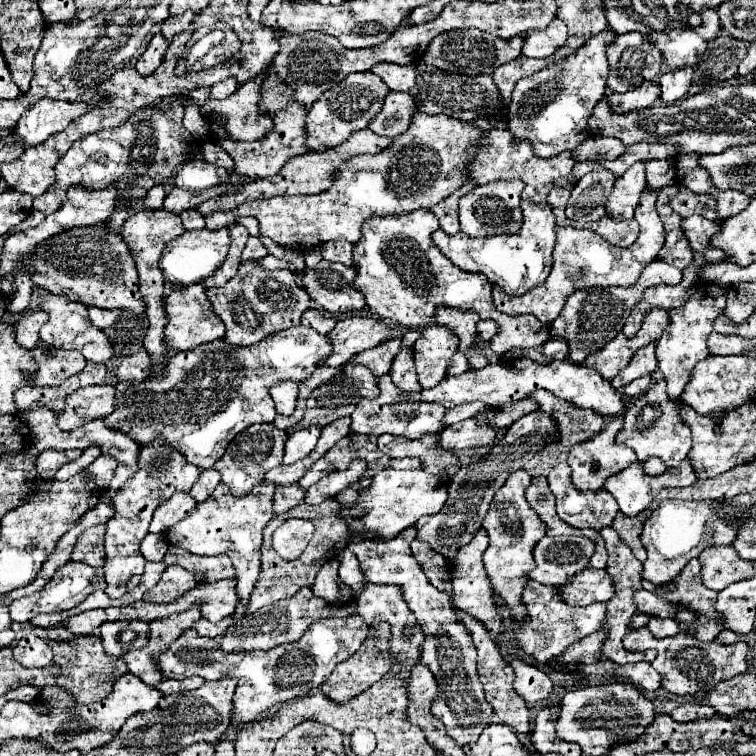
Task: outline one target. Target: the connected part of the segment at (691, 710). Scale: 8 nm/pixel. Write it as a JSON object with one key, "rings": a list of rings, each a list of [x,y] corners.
{"rings":[[[682,704],[678,706],[670,716],[674,716],[674,720],[678,722],[690,722],[694,718],[702,718],[702,716],[714,716],[714,708],[710,706],[702,706],[702,704]]]}

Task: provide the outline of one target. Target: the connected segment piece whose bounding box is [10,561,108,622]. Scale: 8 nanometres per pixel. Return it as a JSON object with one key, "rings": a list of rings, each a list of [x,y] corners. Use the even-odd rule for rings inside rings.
{"rings":[[[70,561],[66,566],[58,568],[58,572],[50,578],[50,584],[46,584],[46,588],[42,588],[42,592],[36,592],[32,596],[14,600],[10,604],[10,618],[14,622],[28,622],[34,616],[42,614],[42,612],[60,612],[60,610],[70,610],[74,606],[78,606],[80,602],[84,602],[92,592],[96,590],[106,590],[106,580],[102,569],[94,569],[87,564],[81,562]]]}

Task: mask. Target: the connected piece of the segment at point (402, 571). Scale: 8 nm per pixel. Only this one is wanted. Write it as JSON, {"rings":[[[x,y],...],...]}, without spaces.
{"rings":[[[412,526],[396,534],[392,540],[350,544],[350,550],[356,554],[360,568],[368,582],[394,584],[402,588],[404,600],[408,602],[410,610],[416,614],[422,626],[422,632],[426,634],[426,640],[422,644],[422,664],[426,664],[438,680],[438,696],[434,700],[432,712],[440,716],[452,740],[456,744],[466,746],[478,740],[484,726],[490,724],[494,710],[486,702],[482,684],[476,674],[476,648],[472,644],[472,638],[468,636],[466,628],[458,622],[456,614],[452,612],[448,594],[436,590],[426,580],[420,564],[414,560],[414,554],[410,552],[410,542],[414,538],[416,536],[414,536],[414,526]]]}

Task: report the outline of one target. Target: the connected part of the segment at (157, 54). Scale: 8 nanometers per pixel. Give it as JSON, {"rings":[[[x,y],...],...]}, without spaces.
{"rings":[[[154,34],[154,38],[150,40],[146,52],[138,58],[136,62],[136,70],[140,76],[150,76],[156,72],[156,68],[162,64],[162,58],[166,56],[166,48],[168,42],[164,40],[162,34]]]}

